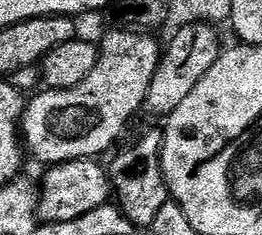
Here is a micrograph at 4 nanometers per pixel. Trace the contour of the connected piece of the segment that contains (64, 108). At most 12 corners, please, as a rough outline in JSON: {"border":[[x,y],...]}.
{"border":[[124,27],[95,71],[26,104],[46,166],[97,159],[144,110],[162,42]]}

